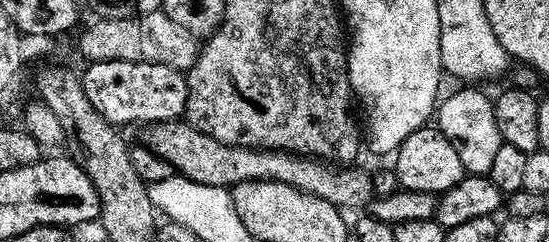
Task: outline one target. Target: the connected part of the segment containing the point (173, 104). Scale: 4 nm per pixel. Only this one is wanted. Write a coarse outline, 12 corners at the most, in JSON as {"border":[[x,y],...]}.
{"border":[[162,64],[96,65],[114,126],[176,120],[189,100],[180,71]]}

